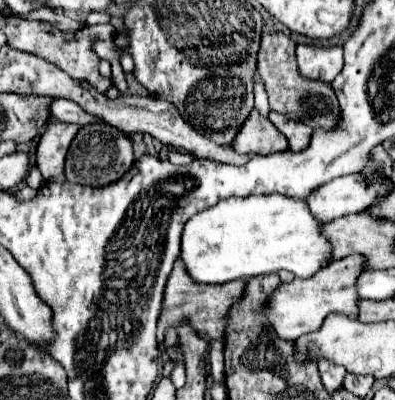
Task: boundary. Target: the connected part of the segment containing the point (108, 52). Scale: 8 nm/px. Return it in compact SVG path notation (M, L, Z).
M115 41L95 43L95 53L97 53L101 59L107 59L107 61L117 61L117 59L119 59L119 47L117 47Z

